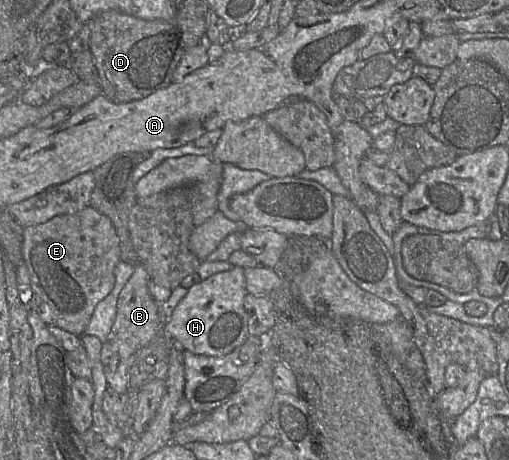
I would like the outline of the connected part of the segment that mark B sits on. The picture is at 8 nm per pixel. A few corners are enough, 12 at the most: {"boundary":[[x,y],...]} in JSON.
{"boundary":[[144,265],[118,297],[102,345],[108,388],[130,389],[135,353],[160,331],[161,306]]}

